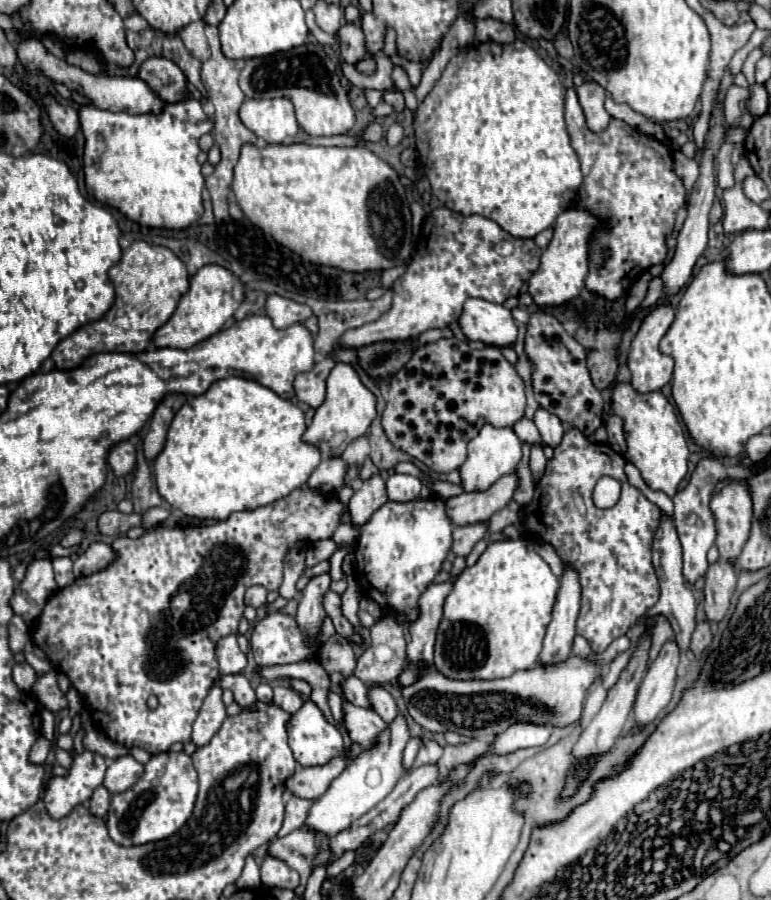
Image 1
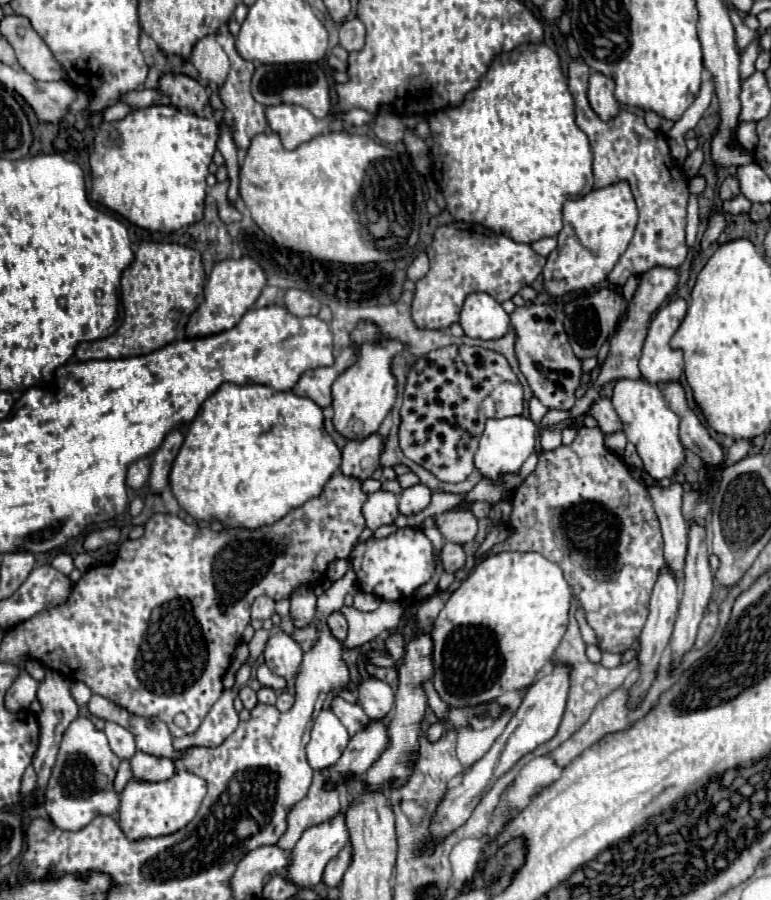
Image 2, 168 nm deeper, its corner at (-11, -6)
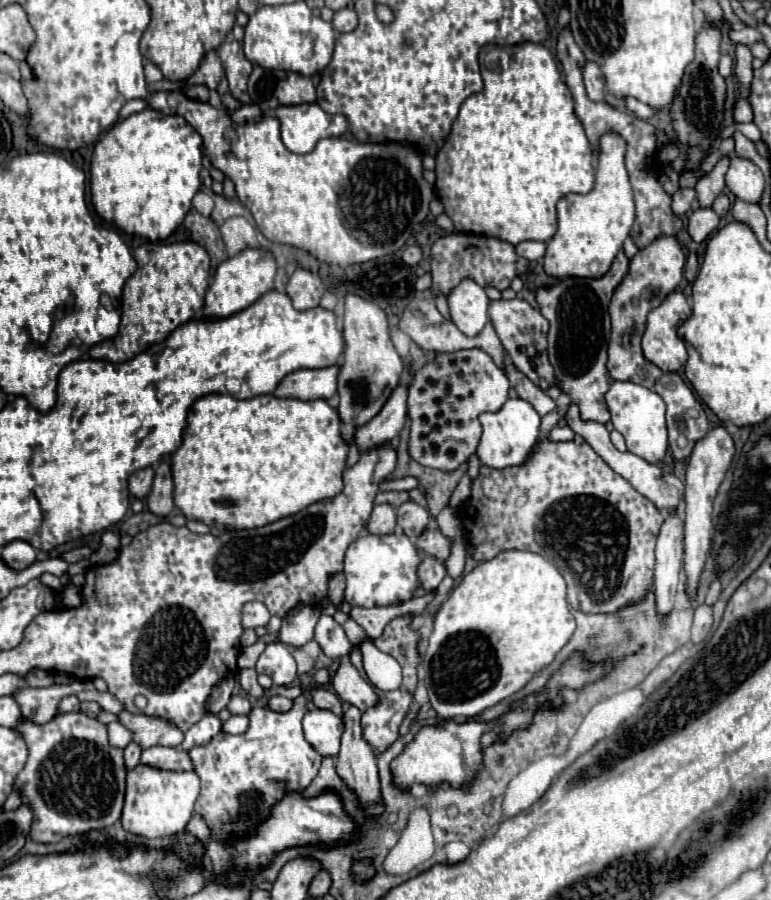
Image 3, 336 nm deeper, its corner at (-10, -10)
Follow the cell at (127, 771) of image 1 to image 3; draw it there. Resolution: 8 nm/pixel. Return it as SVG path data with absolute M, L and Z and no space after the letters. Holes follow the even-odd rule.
M153 746L145 748L141 754L141 762L147 766L155 766L161 770L193 770L191 758L183 748L169 748L169 746Z

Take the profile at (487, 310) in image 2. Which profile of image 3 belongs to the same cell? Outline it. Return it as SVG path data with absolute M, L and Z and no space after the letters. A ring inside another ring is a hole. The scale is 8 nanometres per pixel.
M469 278L461 280L459 286L447 294L447 304L451 308L451 320L467 336L479 334L489 320L489 298L485 290Z

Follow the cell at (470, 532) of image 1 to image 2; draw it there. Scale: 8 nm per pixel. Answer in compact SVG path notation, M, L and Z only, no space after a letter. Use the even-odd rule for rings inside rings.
M446 542L442 548L442 568L448 572L456 572L460 568L464 568L466 564L466 552L462 544L452 544Z

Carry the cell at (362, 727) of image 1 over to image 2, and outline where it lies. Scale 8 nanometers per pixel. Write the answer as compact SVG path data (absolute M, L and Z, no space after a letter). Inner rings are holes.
M342 698L332 700L332 712L340 718L340 722L346 726L350 736L360 732L360 728L364 728L364 724L368 724L368 720L370 720L360 704L350 704Z

